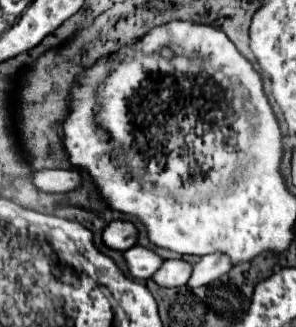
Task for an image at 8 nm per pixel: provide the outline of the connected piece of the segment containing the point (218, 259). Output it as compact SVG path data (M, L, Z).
M212 253L212 255L206 255L202 257L194 269L192 269L192 275L188 279L188 287L202 287L202 285L208 285L212 283L214 279L222 277L224 273L228 273L232 269L230 265L230 259L222 253Z

